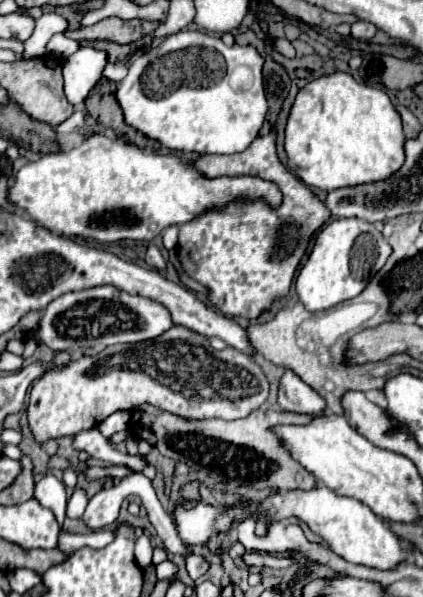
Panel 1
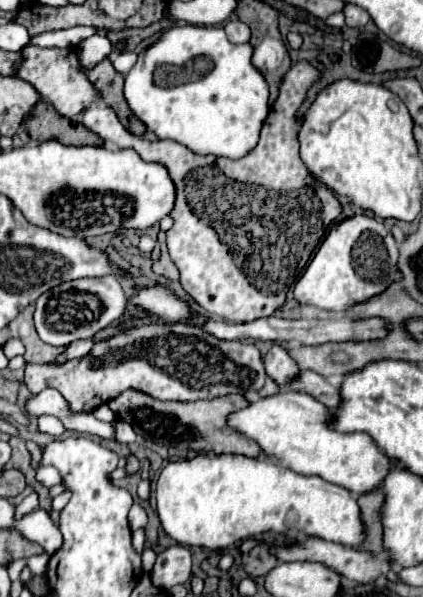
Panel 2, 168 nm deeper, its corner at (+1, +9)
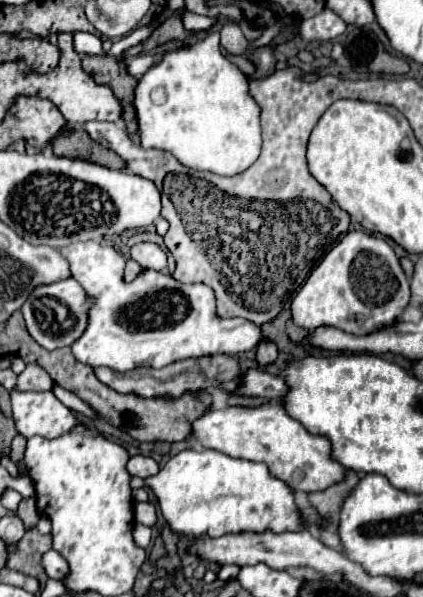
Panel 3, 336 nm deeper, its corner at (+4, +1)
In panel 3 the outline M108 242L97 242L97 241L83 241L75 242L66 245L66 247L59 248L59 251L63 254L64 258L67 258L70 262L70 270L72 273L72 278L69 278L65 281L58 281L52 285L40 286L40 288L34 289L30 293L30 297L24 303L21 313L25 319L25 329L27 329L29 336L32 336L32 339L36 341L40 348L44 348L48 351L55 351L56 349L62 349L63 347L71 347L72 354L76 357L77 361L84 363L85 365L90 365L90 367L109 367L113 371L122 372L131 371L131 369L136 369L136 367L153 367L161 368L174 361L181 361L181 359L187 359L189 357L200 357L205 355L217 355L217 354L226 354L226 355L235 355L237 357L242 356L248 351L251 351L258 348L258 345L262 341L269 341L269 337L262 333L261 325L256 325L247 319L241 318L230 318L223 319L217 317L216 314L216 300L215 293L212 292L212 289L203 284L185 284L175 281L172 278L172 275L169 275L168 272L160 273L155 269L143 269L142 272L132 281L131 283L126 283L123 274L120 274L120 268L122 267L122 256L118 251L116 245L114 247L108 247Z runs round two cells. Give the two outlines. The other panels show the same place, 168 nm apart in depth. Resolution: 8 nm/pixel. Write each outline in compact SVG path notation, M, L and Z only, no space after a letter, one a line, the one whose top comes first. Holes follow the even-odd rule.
M88 240L59 248L64 258L70 262L72 278L79 281L86 293L96 299L89 313L86 331L71 346L72 354L80 363L90 365L92 368L109 367L122 374L136 367L161 368L189 357L217 354L240 357L251 349L257 350L262 341L269 341L269 337L262 333L261 325L256 325L247 319L217 317L215 293L207 285L180 283L168 272L160 273L155 269L143 269L134 281L126 283L123 274L120 274L121 253L116 245L114 247L104 245L107 243Z
M74 278L40 286L30 293L30 297L21 309L25 319L25 329L40 348L55 351L71 347L86 331L89 313L95 302L95 297L88 295L84 287Z

